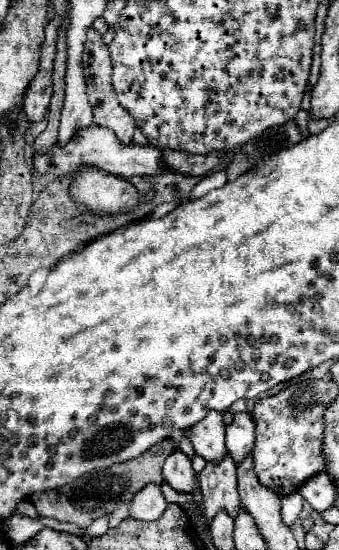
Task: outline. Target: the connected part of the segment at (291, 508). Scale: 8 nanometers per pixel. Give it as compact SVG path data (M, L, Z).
M296 491L296 493L292 493L292 495L283 496L281 503L282 520L286 525L292 525L292 523L298 519L300 511L302 511L302 503L304 503L304 499L302 499L302 495Z

